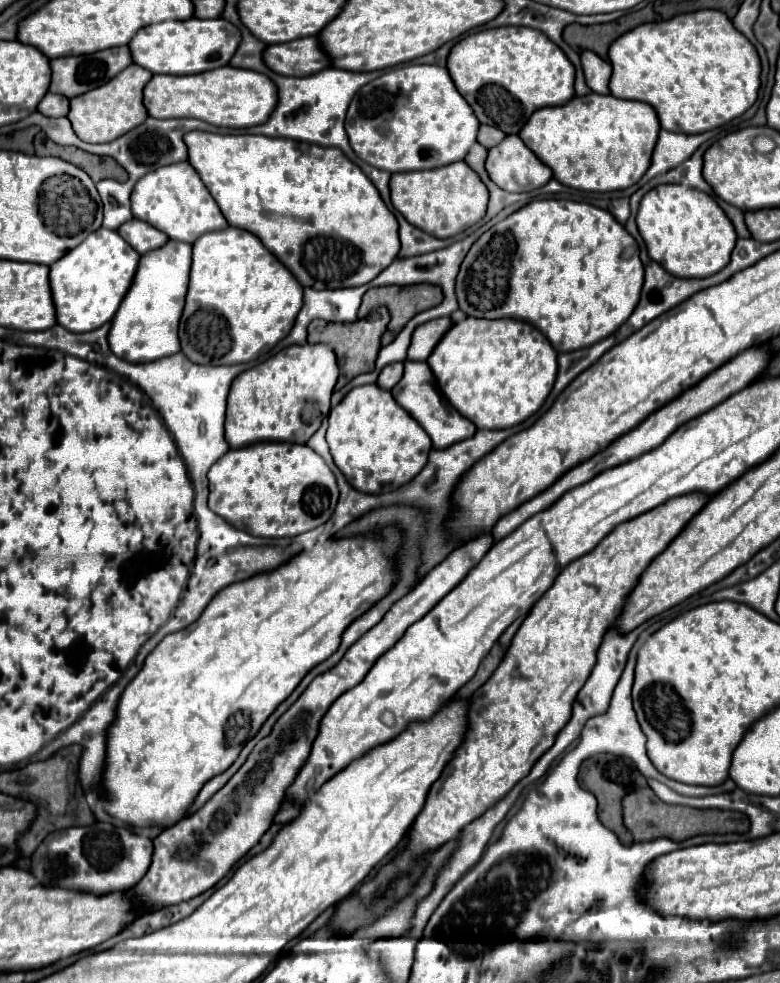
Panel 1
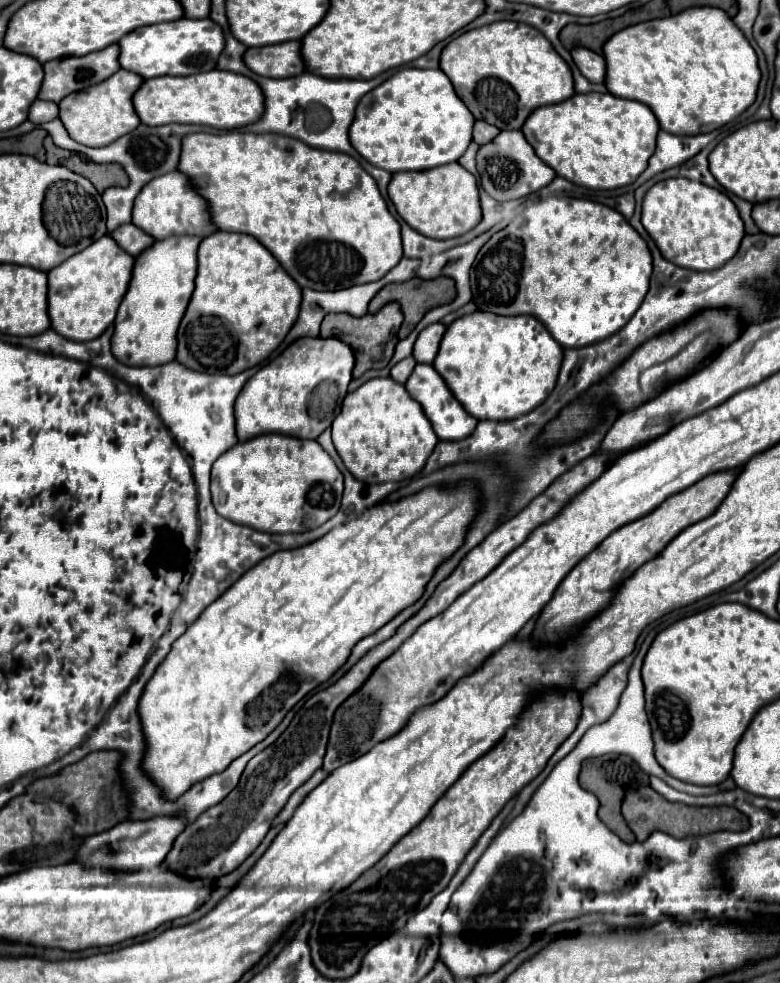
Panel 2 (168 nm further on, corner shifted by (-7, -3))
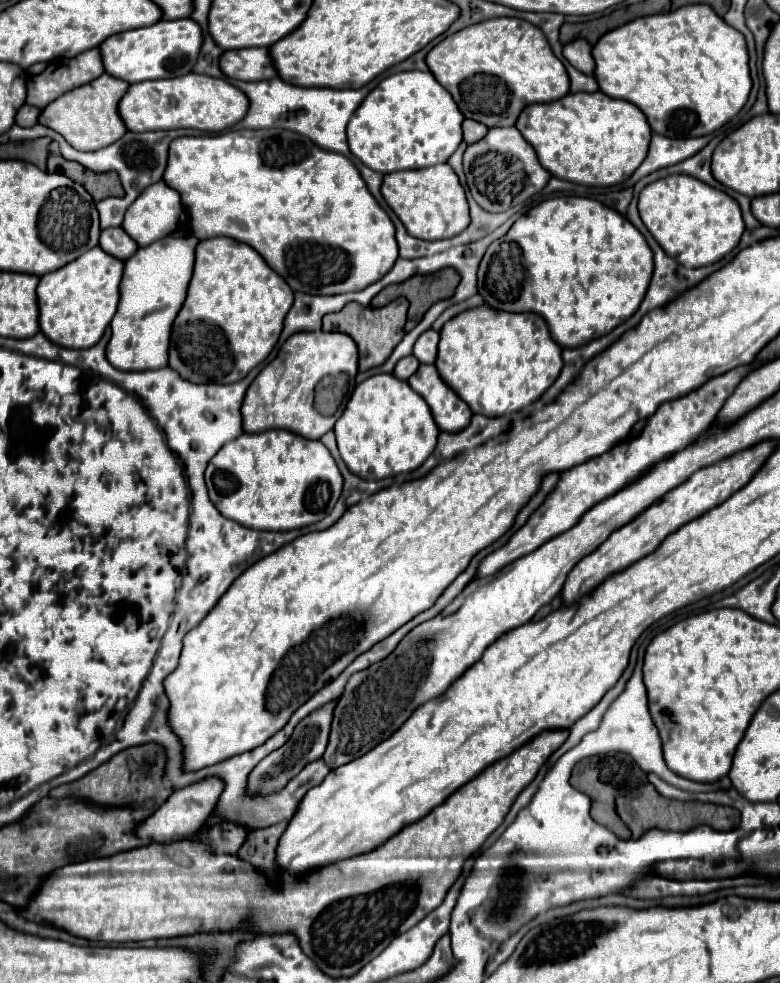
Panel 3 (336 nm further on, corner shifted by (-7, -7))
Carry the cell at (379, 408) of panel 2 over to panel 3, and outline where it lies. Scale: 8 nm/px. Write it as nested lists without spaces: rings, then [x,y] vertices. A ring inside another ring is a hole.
[[[375,374],[361,382],[335,424],[337,448],[347,468],[363,480],[393,478],[417,470],[433,452],[439,428],[425,400],[403,380],[391,374]]]

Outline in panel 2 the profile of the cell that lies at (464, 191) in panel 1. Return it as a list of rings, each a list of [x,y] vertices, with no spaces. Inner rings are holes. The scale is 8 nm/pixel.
[[[451,162],[421,172],[397,172],[389,182],[389,198],[397,214],[417,232],[437,238],[455,238],[467,234],[481,222],[477,180],[461,164]]]

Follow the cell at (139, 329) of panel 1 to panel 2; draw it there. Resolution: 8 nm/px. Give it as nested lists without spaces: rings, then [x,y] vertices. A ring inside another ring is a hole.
[[[169,236],[145,248],[133,266],[129,290],[115,318],[111,352],[129,366],[153,366],[175,360],[177,328],[193,294],[201,236]]]

